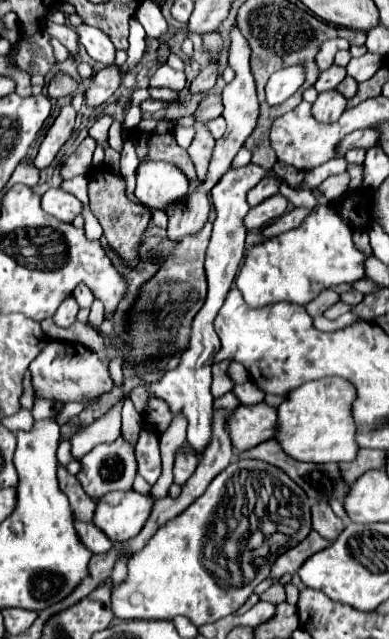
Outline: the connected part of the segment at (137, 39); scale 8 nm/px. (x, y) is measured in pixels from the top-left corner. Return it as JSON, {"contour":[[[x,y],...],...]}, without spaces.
{"contour":[[[131,18],[129,22],[129,33],[128,58],[125,63],[120,65],[124,75],[141,60],[146,47],[146,32],[136,18]]]}

